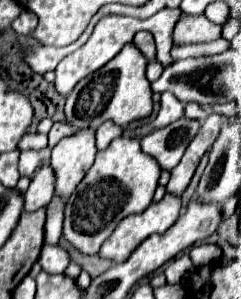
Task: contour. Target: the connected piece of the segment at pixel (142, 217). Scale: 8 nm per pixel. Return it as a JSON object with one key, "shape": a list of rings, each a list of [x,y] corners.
{"shape":[[[165,194],[165,198],[157,204],[151,204],[147,210],[139,214],[131,214],[123,218],[115,232],[103,242],[99,250],[99,258],[111,260],[115,264],[127,260],[127,256],[151,234],[163,234],[169,226],[175,224],[181,210],[181,198]]]}

